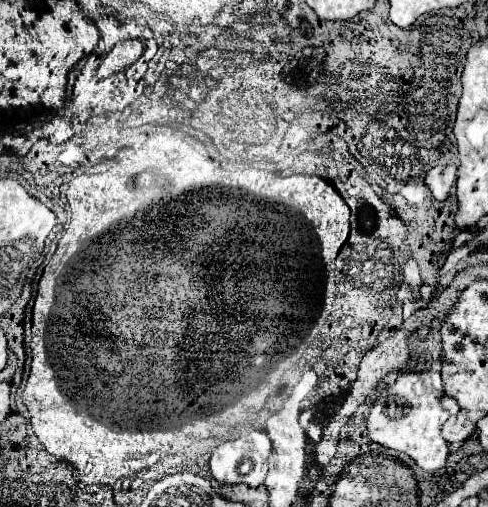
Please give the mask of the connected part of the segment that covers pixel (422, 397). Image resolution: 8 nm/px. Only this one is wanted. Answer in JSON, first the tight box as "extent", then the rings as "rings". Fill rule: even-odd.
{"extent":[369,370,459,472],"rings":[[[435,370],[419,372],[419,374],[403,374],[385,390],[385,396],[379,396],[369,418],[369,438],[381,446],[393,448],[397,452],[405,452],[409,458],[415,460],[419,468],[425,472],[439,470],[449,456],[449,444],[441,436],[441,426],[459,410],[459,404],[449,398],[441,384],[441,374]],[[381,400],[391,402],[391,412],[385,406],[385,412],[381,412]],[[399,414],[399,416],[391,416]]]}

